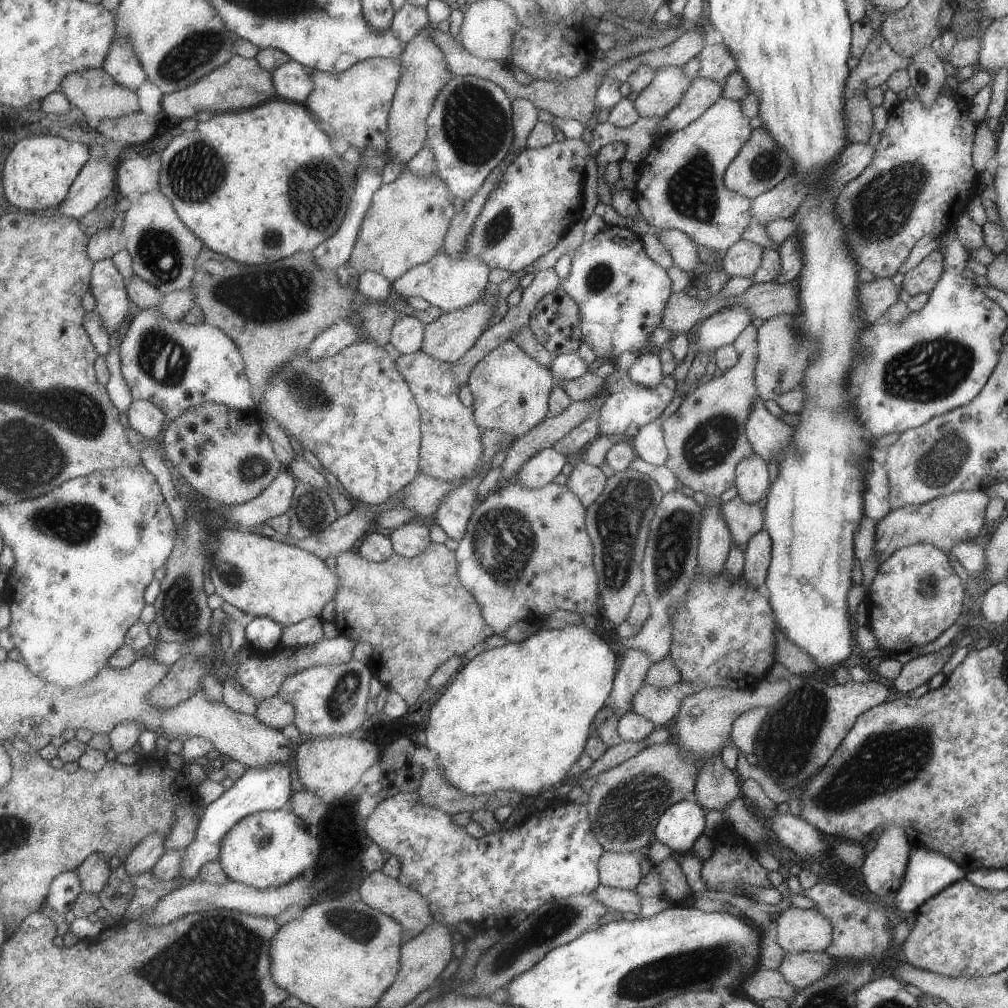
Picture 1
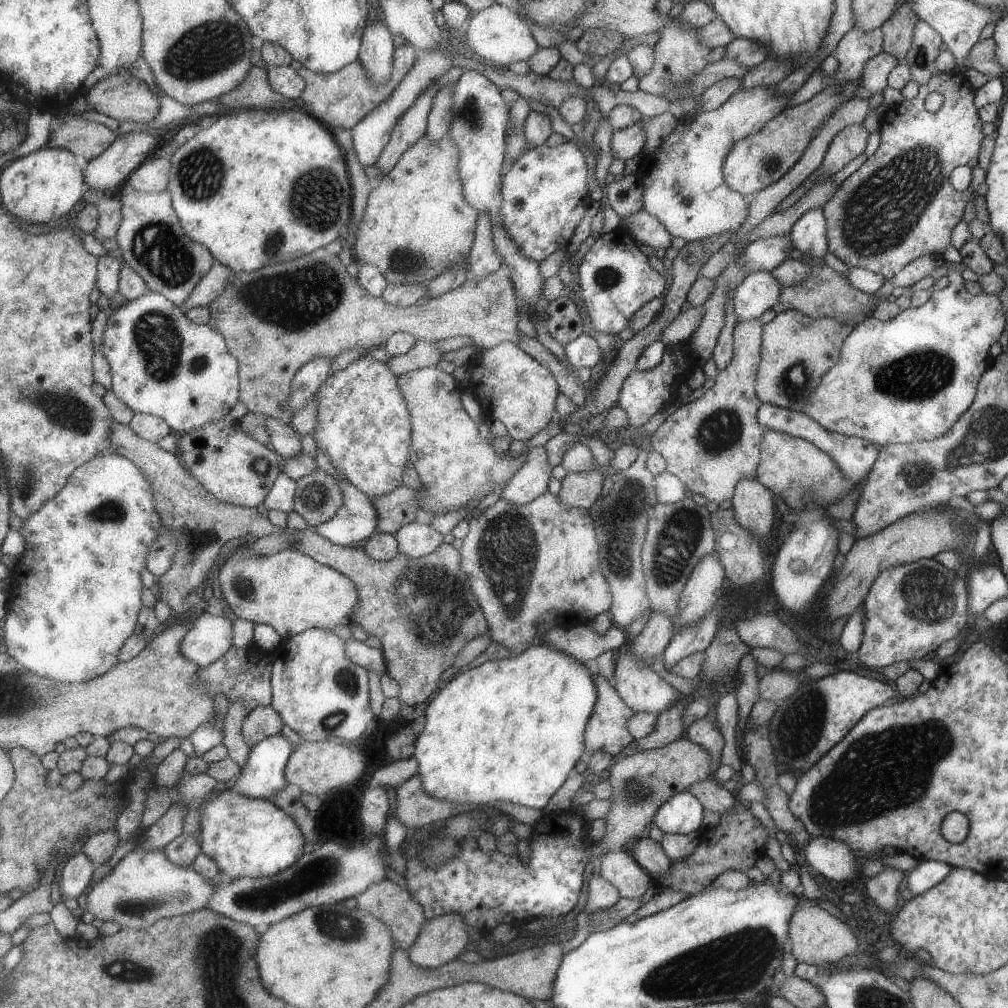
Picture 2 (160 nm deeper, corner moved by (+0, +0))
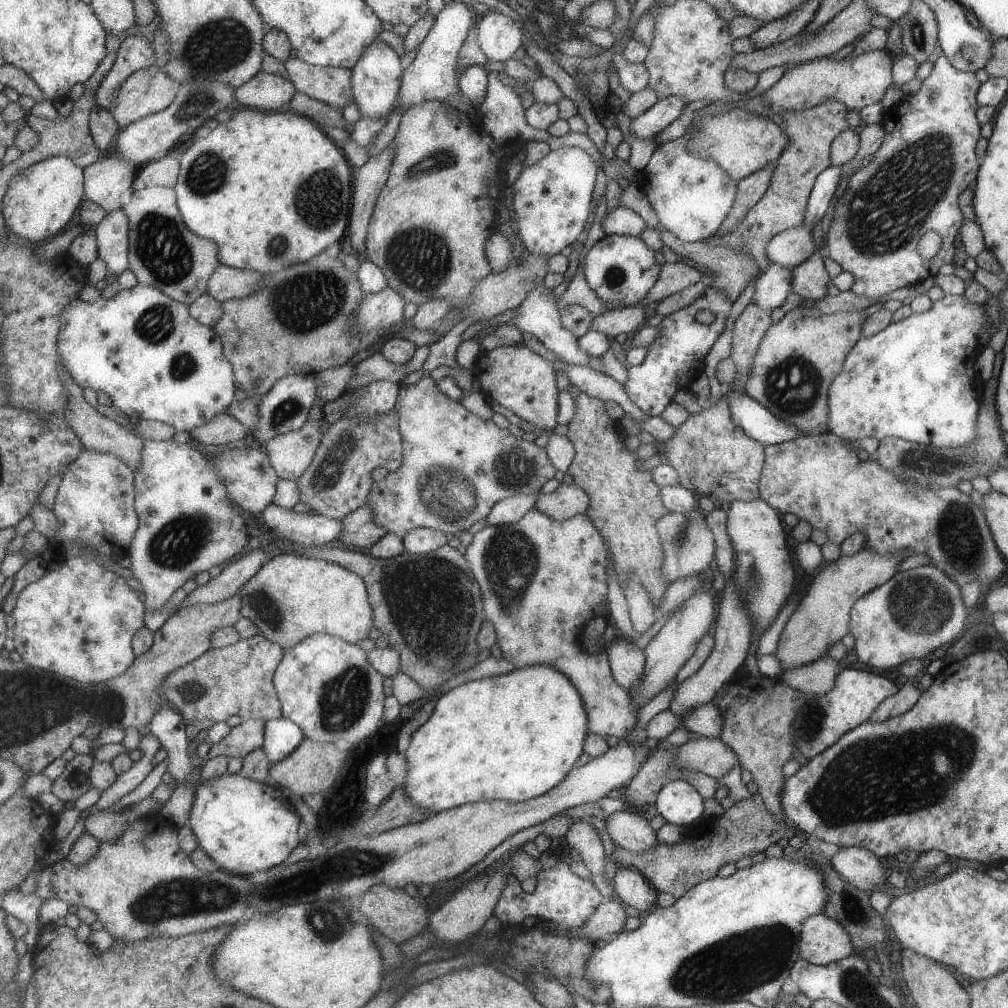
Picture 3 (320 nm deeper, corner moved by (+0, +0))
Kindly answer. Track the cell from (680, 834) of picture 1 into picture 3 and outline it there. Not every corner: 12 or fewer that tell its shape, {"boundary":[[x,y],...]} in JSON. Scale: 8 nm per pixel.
{"boundary":[[671,779],[656,792],[651,812],[683,827],[701,818],[701,795]]}

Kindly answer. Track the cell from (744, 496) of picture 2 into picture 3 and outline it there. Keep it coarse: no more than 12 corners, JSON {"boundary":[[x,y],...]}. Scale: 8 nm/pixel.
{"boundary":[[760,498],[732,500],[730,582],[749,652],[793,586],[781,520]]}

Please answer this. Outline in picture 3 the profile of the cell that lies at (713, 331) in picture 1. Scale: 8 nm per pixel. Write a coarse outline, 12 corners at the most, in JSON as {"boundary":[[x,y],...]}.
{"boundary":[[769,265],[752,298],[761,308],[779,307],[791,292],[792,270]]}

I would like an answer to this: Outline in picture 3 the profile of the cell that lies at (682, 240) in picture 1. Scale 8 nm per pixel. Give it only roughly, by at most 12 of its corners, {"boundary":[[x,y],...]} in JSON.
{"boundary":[[619,205],[600,225],[607,236],[639,237],[646,224],[633,210]]}

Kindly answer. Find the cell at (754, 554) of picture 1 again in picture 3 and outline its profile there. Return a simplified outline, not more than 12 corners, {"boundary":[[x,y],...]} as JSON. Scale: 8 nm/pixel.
{"boundary":[[618,635],[605,649],[612,676],[628,690],[644,652]]}

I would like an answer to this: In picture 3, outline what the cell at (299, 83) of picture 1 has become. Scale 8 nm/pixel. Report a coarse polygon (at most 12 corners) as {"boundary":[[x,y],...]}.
{"boundary":[[261,70],[236,90],[239,108],[285,110],[293,81]]}

